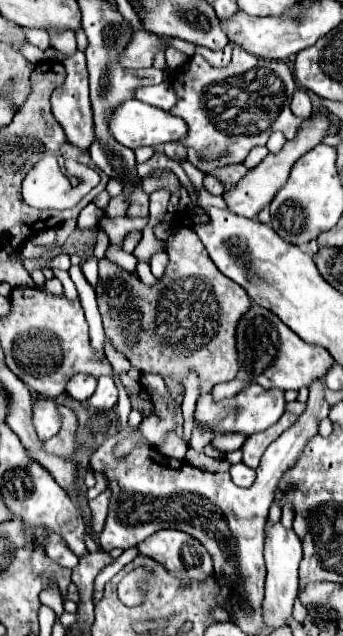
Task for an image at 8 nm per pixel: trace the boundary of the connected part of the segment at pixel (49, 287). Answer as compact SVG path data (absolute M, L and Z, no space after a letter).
M52 278L50 280L47 280L45 284L41 286L37 286L37 288L41 289L42 291L45 291L47 293L50 293L54 296L62 296L64 295L63 286L58 278Z

